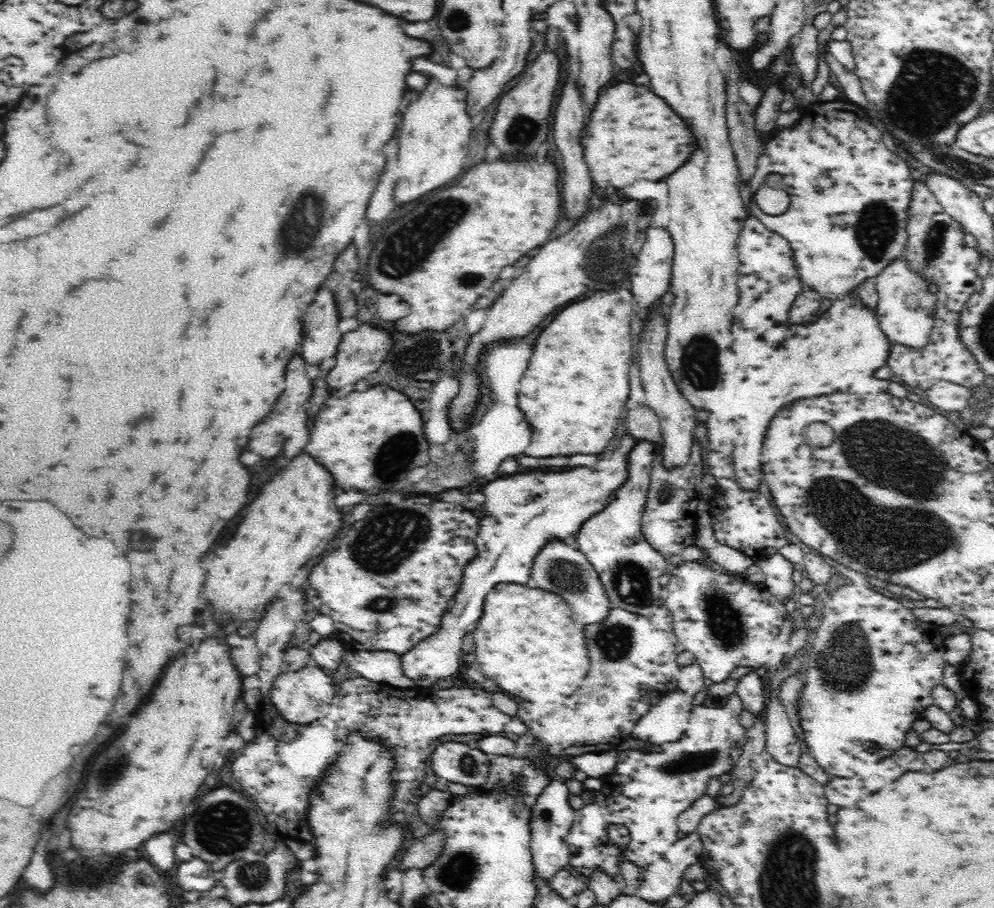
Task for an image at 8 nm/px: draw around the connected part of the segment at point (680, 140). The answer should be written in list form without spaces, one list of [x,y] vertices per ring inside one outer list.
[[[618,82],[600,92],[582,144],[590,178],[600,186],[620,188],[640,178],[654,180],[666,176],[672,168],[684,164],[698,148],[684,120],[678,120],[660,96],[642,84],[636,86],[628,82]]]

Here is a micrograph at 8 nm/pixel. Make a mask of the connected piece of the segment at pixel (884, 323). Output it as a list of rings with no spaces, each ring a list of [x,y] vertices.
[[[899,258],[890,261],[872,278],[876,295],[876,304],[872,310],[873,318],[881,334],[884,334],[888,341],[920,346],[926,340],[931,323],[933,294],[930,293],[928,284],[912,274]]]

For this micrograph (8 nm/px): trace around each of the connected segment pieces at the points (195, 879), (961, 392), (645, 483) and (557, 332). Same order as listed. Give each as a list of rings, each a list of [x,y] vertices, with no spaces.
[[[190,856],[188,860],[176,860],[176,884],[184,890],[210,890],[217,882],[217,871],[210,868],[204,860]]]
[[[938,379],[933,380],[927,387],[920,388],[918,392],[938,408],[960,412],[968,407],[967,403],[970,401],[971,390],[961,384]]]
[[[638,441],[630,449],[625,481],[601,509],[584,517],[567,539],[576,544],[578,552],[584,555],[598,575],[598,581],[610,604],[640,614],[659,610],[662,604],[659,599],[654,602],[653,597],[660,598],[660,584],[656,576],[664,570],[664,560],[662,556],[658,556],[656,549],[647,542],[639,529],[645,492],[650,483],[651,462],[654,459],[654,449],[658,446],[655,443]]]
[[[628,288],[598,289],[564,304],[542,328],[516,390],[516,404],[530,430],[522,454],[554,458],[596,454],[612,440],[616,416],[628,400],[626,372],[632,366],[630,315],[635,296]]]

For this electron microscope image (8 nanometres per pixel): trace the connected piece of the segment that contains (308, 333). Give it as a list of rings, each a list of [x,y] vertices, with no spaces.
[[[320,286],[316,296],[314,296],[314,300],[312,300],[312,304],[305,306],[304,312],[302,312],[297,350],[304,365],[318,365],[321,364],[324,358],[333,356],[337,340],[339,339],[339,331],[336,327],[338,324],[338,314],[333,292]]]

